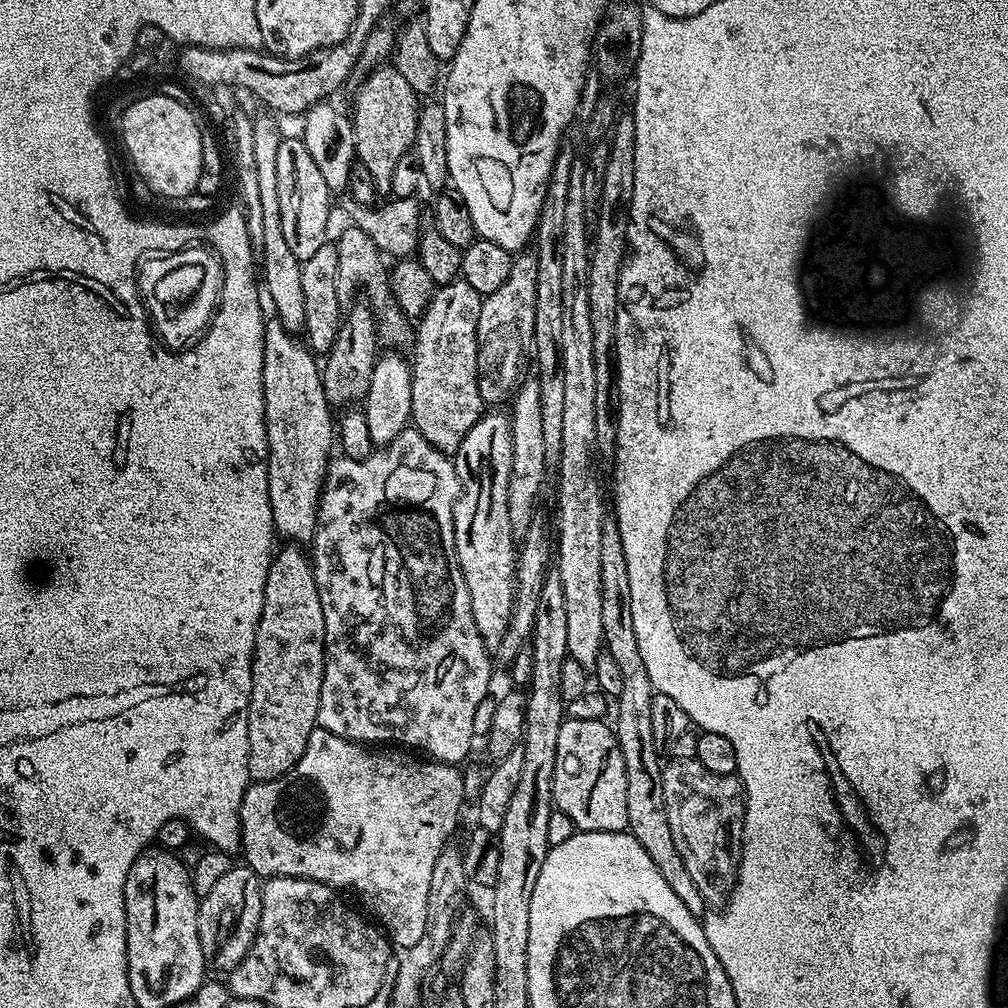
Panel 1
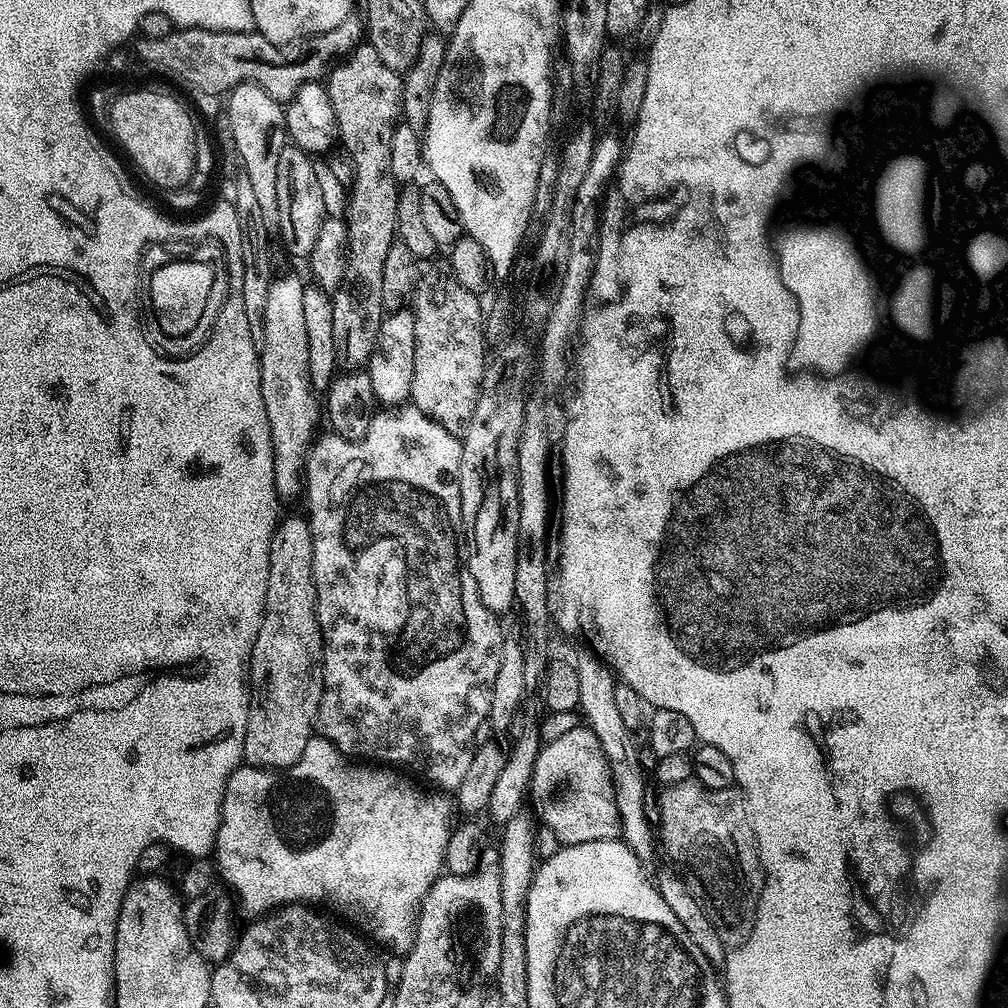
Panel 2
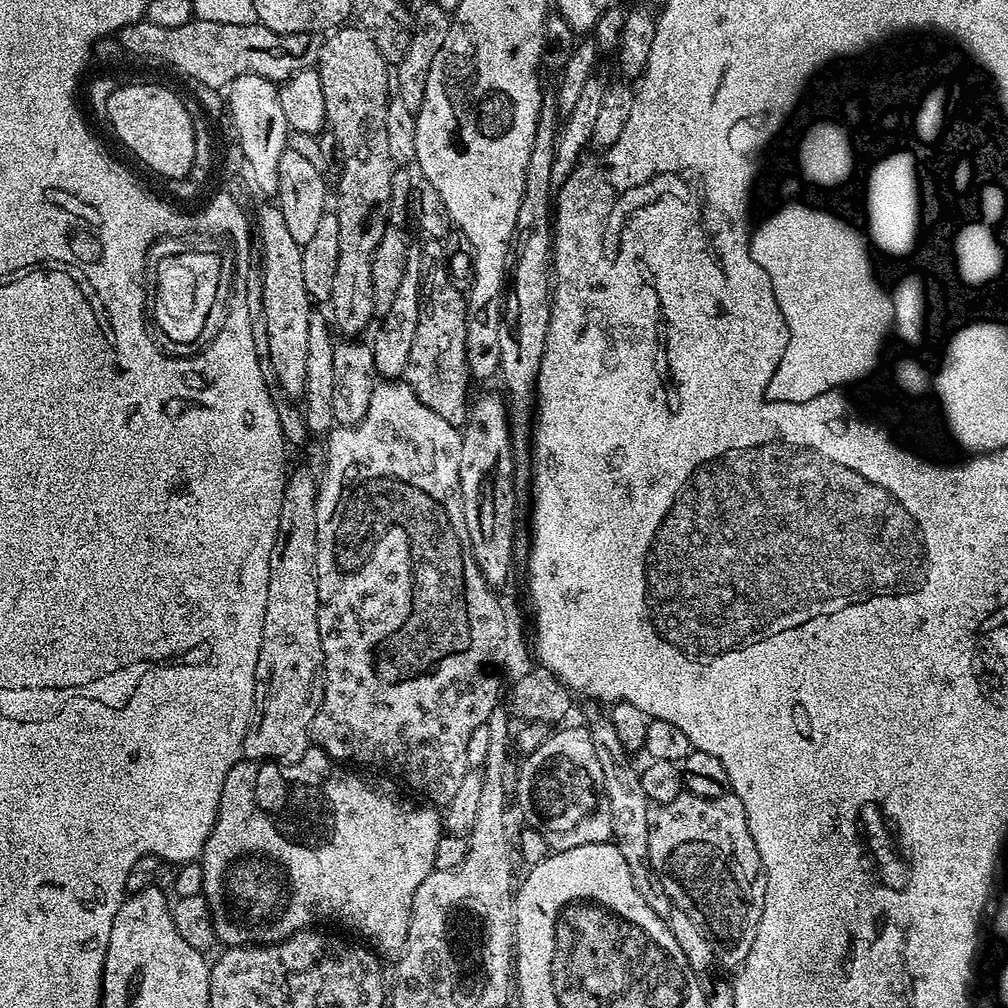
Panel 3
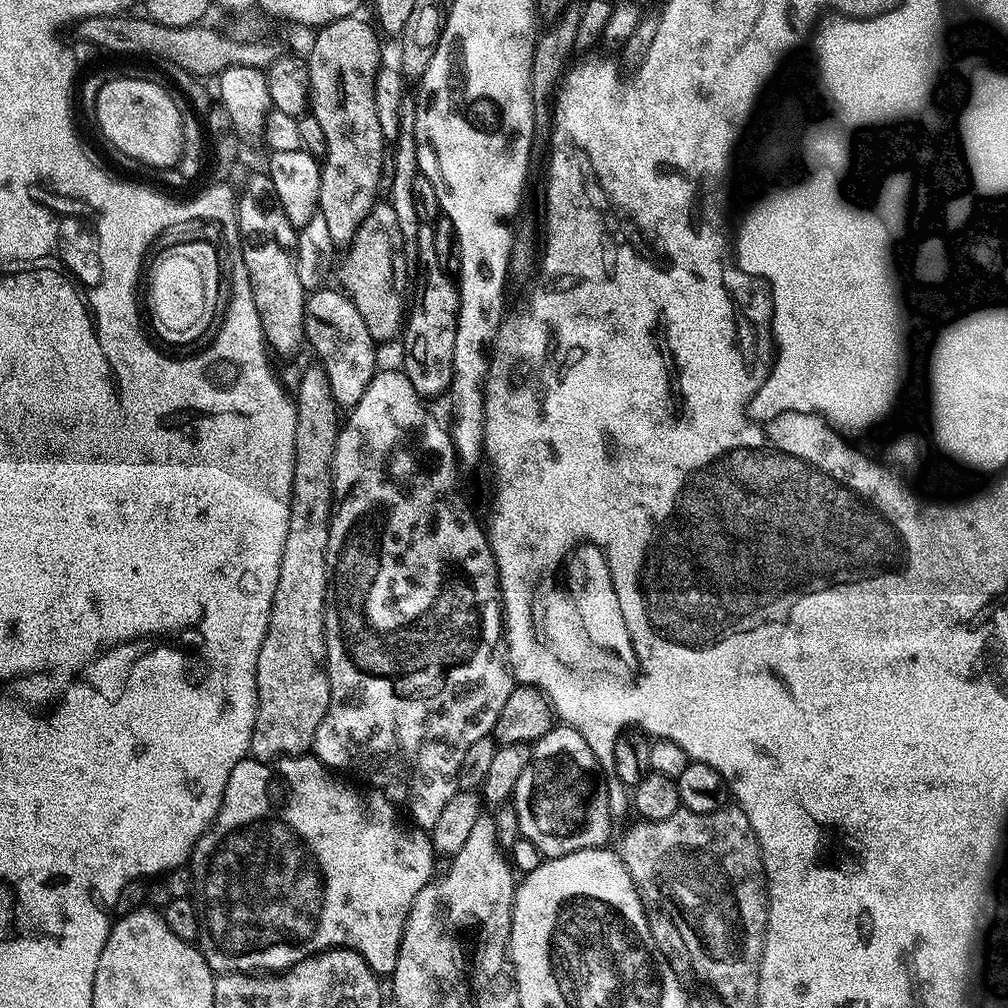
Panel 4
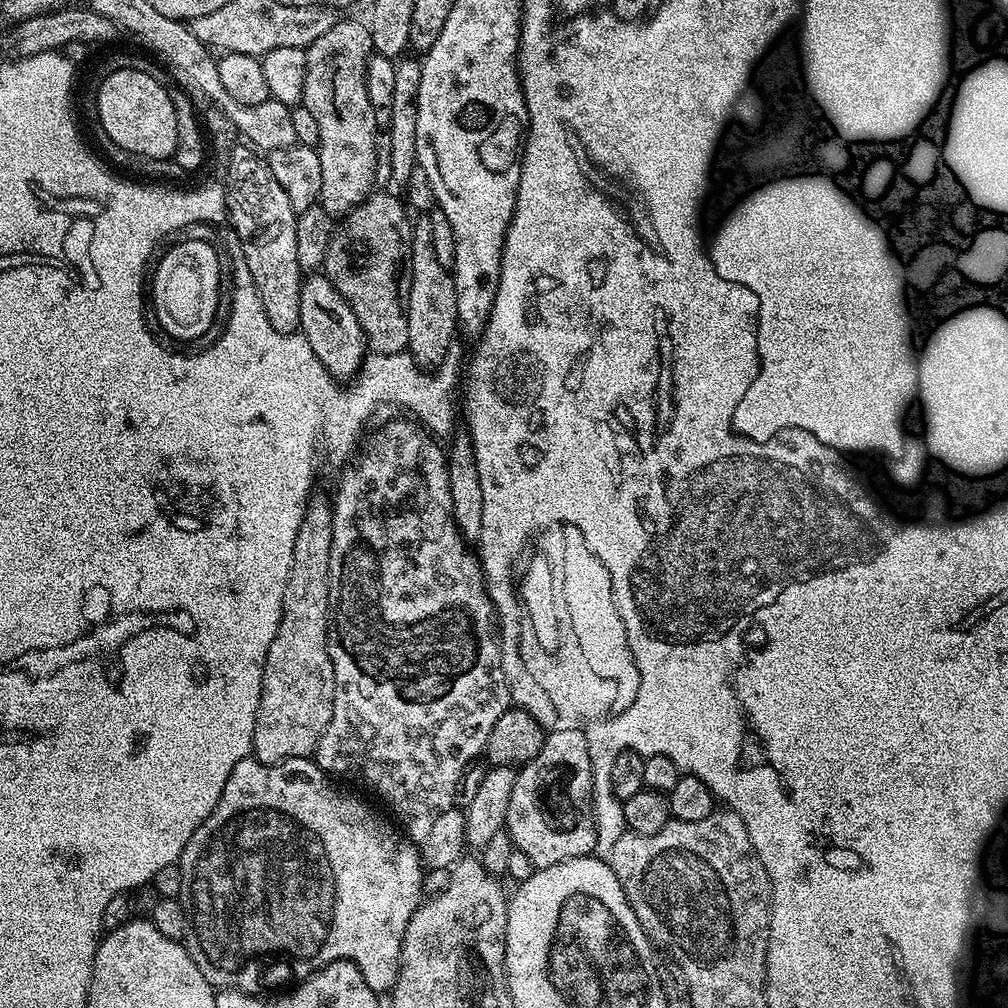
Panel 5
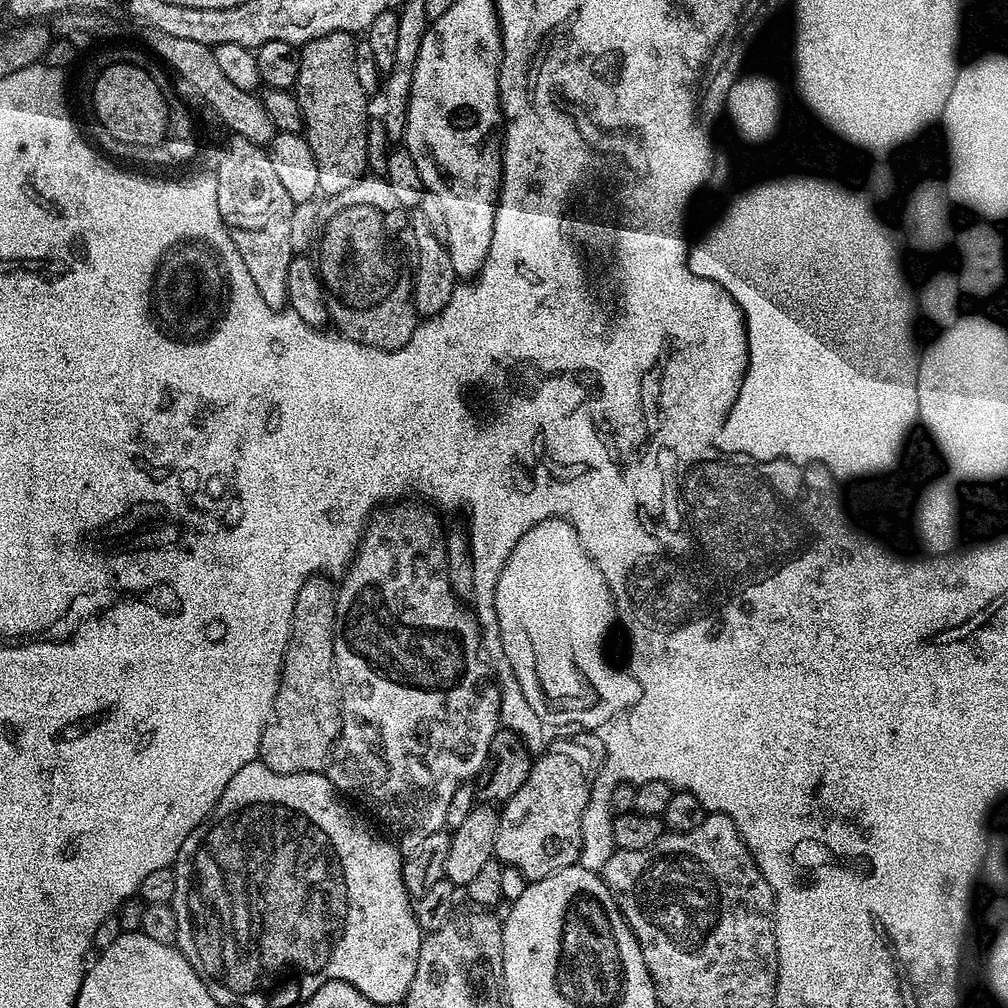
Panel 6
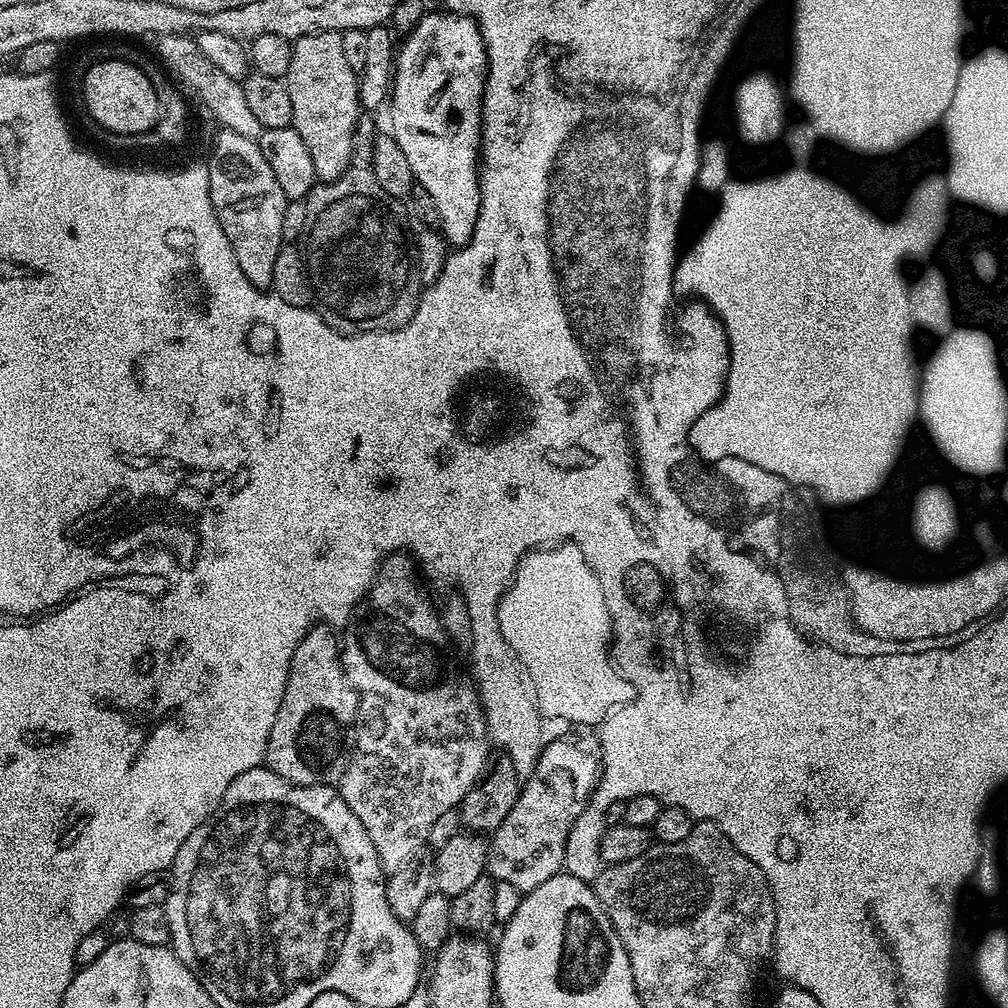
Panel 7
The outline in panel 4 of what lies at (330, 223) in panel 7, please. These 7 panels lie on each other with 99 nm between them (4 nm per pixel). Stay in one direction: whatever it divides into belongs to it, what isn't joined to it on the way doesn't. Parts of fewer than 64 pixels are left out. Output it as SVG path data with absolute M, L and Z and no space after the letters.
M378 202L370 214L366 214L362 226L358 226L358 234L348 245L344 265L340 268L339 287L352 299L358 314L362 314L362 322L366 322L366 330L370 330L372 339L377 342L392 340L395 336L397 339L406 320L406 296L394 296L390 286L392 246L403 246L401 227L392 205Z

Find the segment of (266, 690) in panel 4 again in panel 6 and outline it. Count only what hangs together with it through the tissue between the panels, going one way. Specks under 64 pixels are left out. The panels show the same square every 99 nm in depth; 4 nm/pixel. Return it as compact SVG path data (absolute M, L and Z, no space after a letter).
M327 575L311 576L298 590L298 598L292 615L292 633L288 636L288 648L284 652L284 665L280 667L280 685L274 698L272 717L260 739L259 759L270 770L282 774L299 772L324 772L332 754L332 745L340 737L340 694L336 683L336 594L334 584Z

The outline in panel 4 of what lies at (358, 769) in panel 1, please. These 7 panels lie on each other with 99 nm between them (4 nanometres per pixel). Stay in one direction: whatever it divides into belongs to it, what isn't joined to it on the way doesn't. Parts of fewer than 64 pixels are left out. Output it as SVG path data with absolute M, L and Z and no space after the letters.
M305 754L302 756L293 756L291 758L281 758L275 762L269 763L266 767L265 761L255 758L246 758L242 762L238 762L238 766L234 766L234 770L230 770L230 782L226 782L226 790L222 798L222 806L218 810L216 819L208 827L204 837L196 843L196 849L192 851L190 857L190 867L192 870L192 882L194 885L194 903L198 909L200 918L200 935L198 937L198 947L204 954L204 960L208 963L216 974L227 974L230 972L243 972L245 974L255 973L257 970L283 970L291 968L293 964L304 960L307 956L313 956L315 952L324 952L327 948L352 948L357 954L364 959L365 962L372 968L373 972L381 978L391 977L394 966L398 962L398 950L400 949L400 939L404 933L404 923L408 921L408 915L412 909L414 898L425 886L428 885L429 880L433 879L434 871L432 872L432 859L434 853L432 851L432 837L423 828L417 828L411 823L400 821L401 813L398 811L396 805L375 790L364 790L368 792L359 792L356 788L351 788L348 784L343 784L339 775L333 774L329 769L324 767L321 760L317 760L315 755Z

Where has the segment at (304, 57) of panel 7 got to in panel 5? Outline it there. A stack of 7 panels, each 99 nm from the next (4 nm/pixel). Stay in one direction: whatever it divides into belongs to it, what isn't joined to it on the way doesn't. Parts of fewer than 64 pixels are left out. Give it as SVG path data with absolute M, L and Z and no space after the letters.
M344 18L337 19L334 26L330 26L330 30L326 30L326 34L322 34L322 38L318 38L311 46L306 49L306 90L304 91L304 98L302 106L306 110L310 110L310 114L314 114L314 118L318 118L318 138L320 139L318 151L320 154L320 161L322 162L322 190L320 191L319 205L326 210L326 214L333 218L343 218L349 212L353 212L355 208L367 196L371 196L374 191L375 182L375 140L378 133L376 127L376 119L374 118L374 110L370 106L370 97L366 95L366 62L373 56L372 51L372 35L368 29L367 23L363 19L360 20L344 20Z

